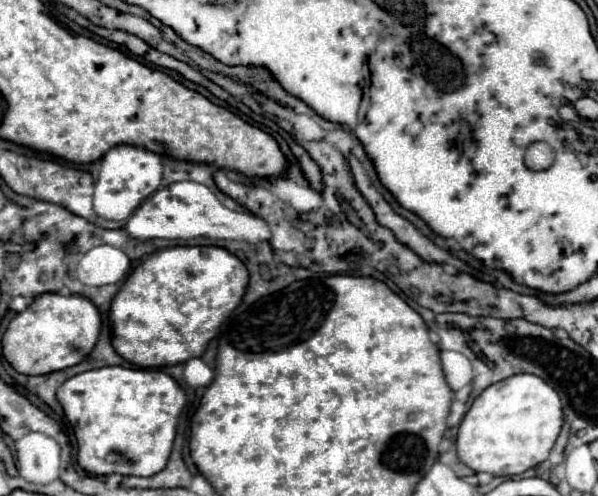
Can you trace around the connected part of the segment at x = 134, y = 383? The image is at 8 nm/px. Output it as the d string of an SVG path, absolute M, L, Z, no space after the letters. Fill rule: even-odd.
M105 366L69 378L59 390L57 400L69 424L75 430L79 444L77 462L93 476L123 474L123 476L153 476L161 472L169 460L177 420L185 406L183 388L165 372ZM117 450L135 464L109 464L105 456Z

